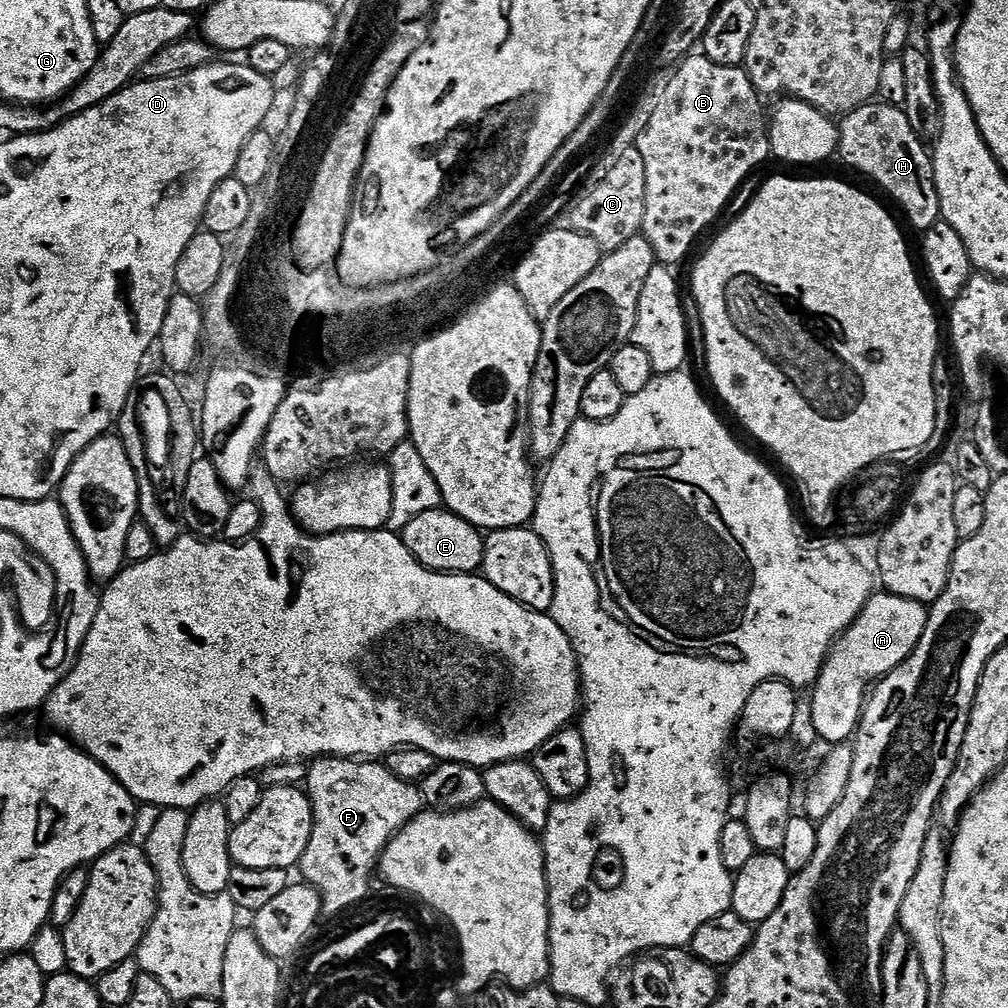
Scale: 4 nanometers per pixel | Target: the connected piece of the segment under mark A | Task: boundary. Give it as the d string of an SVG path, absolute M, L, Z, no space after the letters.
M880 590L862 606L852 625L837 636L810 692L814 729L824 744L844 746L855 737L870 686L889 676L918 646L929 611L929 605Z

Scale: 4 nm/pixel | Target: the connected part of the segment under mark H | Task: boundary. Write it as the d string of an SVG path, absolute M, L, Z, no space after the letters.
M883 102L864 104L843 117L838 124L838 156L850 167L869 176L880 188L896 199L896 204L908 215L917 233L934 226L940 220L938 190L934 182L932 158L925 141L914 134L910 118L903 107Z

